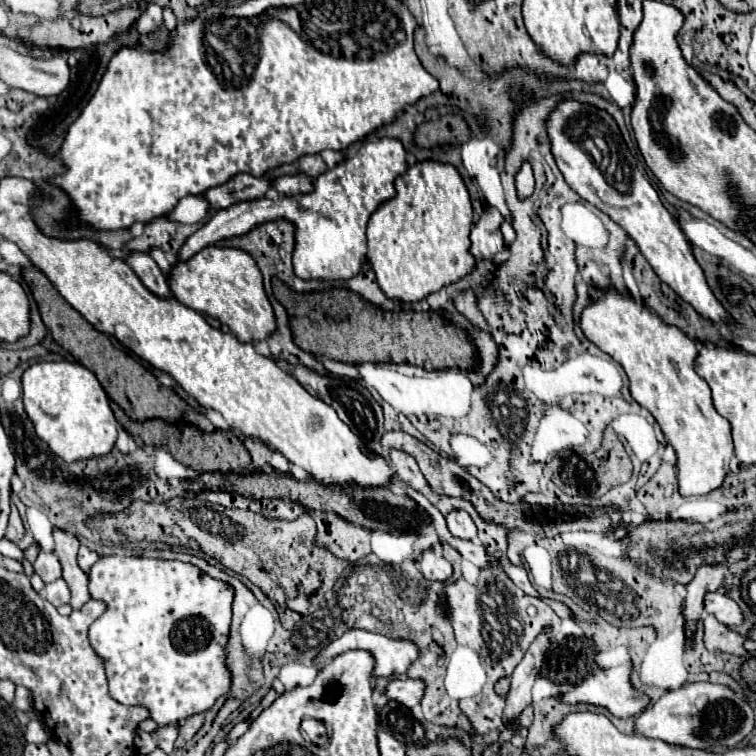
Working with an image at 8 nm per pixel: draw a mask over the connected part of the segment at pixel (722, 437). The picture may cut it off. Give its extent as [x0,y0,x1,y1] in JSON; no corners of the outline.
[579,286,735,496]

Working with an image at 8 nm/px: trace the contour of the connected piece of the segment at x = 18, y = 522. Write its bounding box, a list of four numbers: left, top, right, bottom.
[9,503,25,538]

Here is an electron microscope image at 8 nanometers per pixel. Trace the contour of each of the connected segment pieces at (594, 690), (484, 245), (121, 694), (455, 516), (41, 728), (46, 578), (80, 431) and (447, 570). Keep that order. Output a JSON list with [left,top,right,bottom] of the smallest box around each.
[[561,662,649,718],[469,208,505,260],[89,556,235,724],[445,510,477,540],[27,718,49,742],[33,552,61,583],[21,362,117,462],[415,542,451,580]]

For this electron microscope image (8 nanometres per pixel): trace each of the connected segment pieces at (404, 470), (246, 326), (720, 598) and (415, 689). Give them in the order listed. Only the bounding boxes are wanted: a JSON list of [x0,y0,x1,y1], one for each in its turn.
[[389,450,427,492],[165,246,275,342],[705,590,743,626],[387,678,425,708]]

